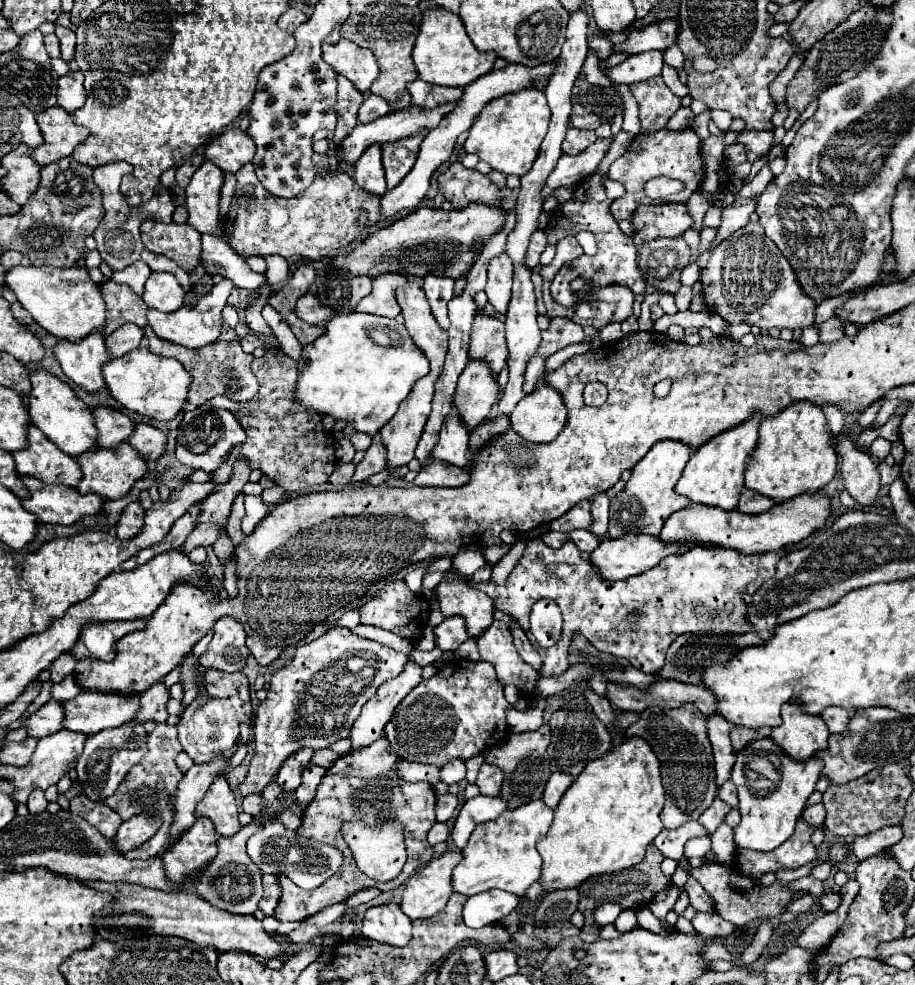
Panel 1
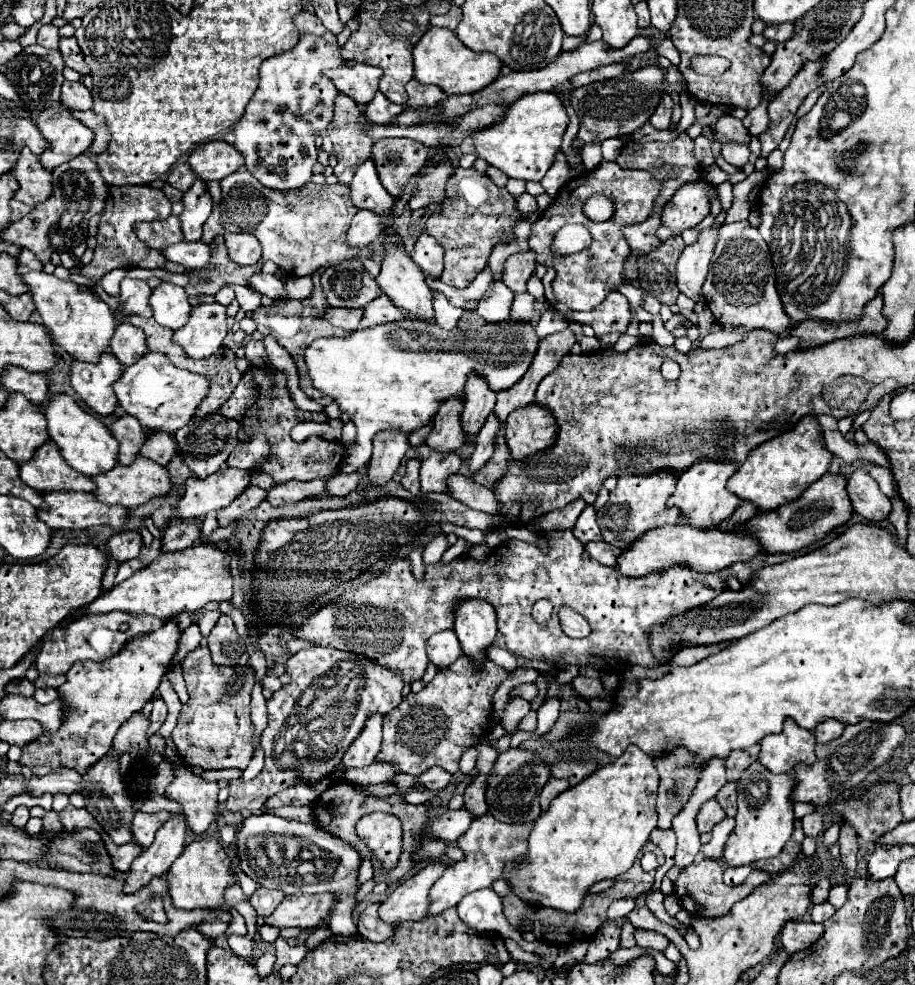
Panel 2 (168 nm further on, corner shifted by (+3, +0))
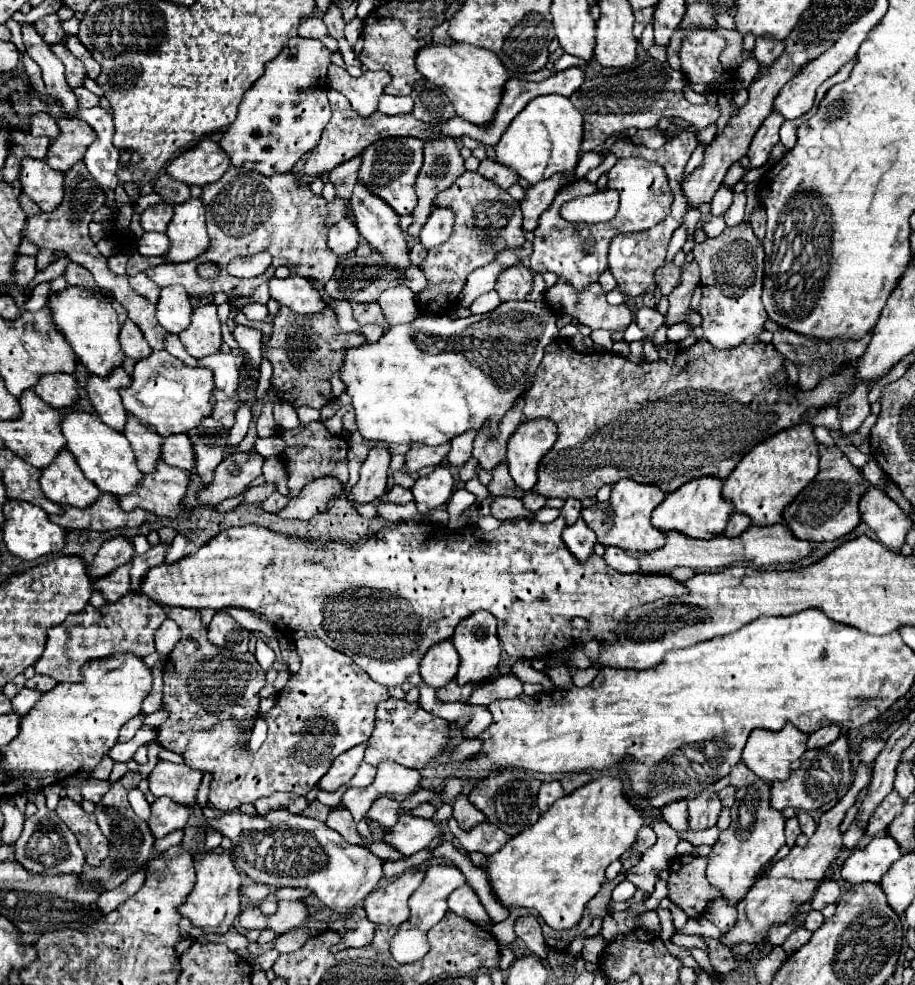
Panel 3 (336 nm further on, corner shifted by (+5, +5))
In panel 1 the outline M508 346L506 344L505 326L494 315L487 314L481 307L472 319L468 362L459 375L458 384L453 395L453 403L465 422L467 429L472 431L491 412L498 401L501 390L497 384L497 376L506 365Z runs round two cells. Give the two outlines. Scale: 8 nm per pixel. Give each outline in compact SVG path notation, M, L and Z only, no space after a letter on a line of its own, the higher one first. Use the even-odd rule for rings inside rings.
M478 307L472 319L468 357L485 360L497 377L506 365L507 356L508 346L504 323Z
M468 359L453 395L453 403L472 431L491 412L501 395L494 370L483 359Z

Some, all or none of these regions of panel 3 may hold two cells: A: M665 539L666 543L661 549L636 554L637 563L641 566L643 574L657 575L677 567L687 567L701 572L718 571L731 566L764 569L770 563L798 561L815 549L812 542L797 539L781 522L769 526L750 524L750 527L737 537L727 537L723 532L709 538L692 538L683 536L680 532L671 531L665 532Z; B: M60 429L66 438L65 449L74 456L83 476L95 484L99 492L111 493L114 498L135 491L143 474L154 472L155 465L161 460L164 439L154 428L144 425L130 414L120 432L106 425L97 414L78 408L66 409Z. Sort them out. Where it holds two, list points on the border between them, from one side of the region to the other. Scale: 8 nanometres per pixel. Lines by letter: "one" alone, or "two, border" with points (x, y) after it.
A: one
B: two, border (120, 432), (129, 443), (134, 455), (135, 465), (142, 474)

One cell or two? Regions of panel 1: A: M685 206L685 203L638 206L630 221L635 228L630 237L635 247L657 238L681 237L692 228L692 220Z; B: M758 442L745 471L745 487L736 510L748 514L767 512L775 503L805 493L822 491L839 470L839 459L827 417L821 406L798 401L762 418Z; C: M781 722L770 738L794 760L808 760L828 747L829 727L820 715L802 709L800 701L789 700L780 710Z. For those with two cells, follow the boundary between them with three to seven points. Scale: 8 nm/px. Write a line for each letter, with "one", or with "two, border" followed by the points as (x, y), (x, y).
A: one
B: two, border (745, 487), (767, 495), (776, 502)
C: one

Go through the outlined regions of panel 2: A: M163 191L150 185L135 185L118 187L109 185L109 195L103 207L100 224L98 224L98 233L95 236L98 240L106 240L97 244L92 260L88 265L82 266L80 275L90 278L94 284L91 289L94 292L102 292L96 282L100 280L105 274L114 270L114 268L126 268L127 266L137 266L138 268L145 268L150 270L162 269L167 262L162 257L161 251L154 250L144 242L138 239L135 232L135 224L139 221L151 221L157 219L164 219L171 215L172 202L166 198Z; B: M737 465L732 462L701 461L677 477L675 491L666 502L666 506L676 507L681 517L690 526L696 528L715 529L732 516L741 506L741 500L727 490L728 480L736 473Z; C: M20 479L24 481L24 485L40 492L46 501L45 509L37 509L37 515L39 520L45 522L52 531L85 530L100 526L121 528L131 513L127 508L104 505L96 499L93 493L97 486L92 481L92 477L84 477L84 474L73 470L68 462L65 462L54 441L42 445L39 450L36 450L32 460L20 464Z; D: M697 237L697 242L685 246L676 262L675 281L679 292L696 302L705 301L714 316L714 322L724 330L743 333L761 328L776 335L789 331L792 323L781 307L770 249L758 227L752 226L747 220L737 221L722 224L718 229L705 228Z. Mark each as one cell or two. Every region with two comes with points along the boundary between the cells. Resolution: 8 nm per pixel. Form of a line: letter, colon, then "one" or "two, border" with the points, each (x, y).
A: one
B: one
C: two, border (41, 493), (43, 491), (61, 490), (80, 490), (92, 493)
D: two, border (718, 229), (706, 277), (702, 285), (703, 300)

